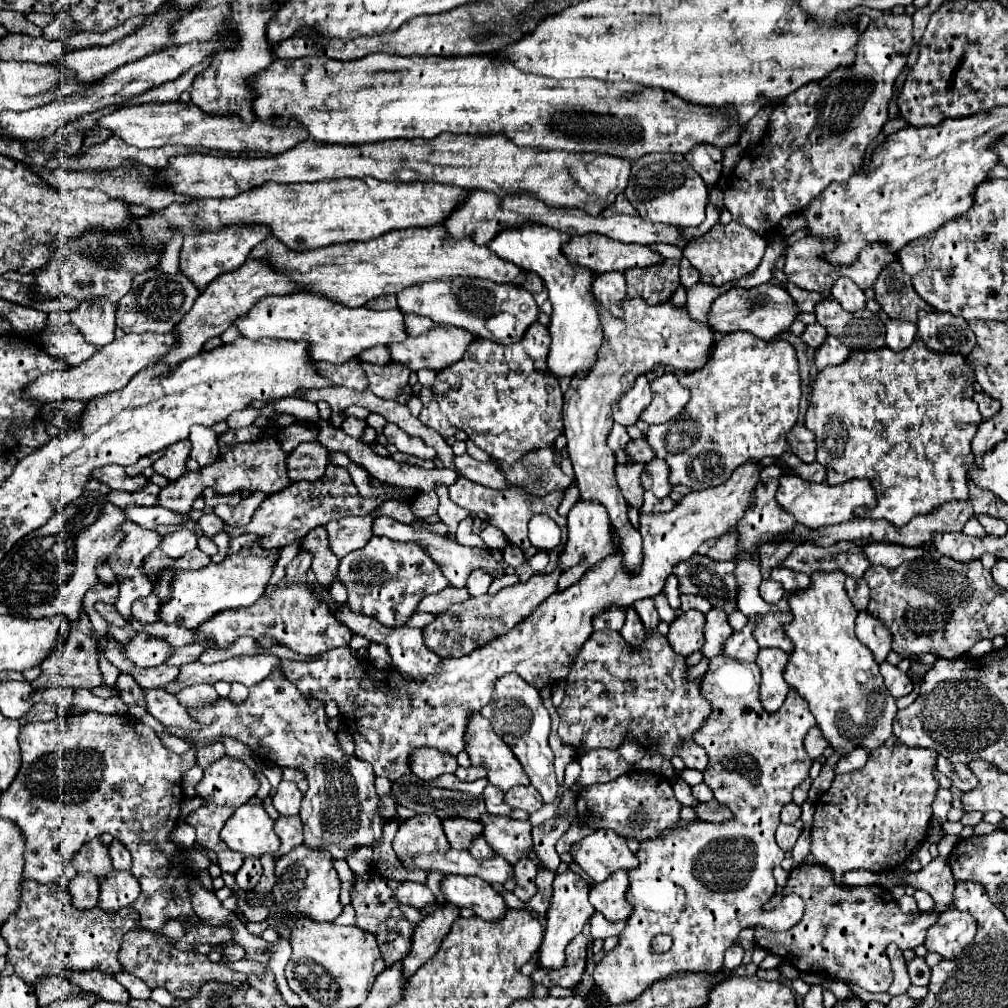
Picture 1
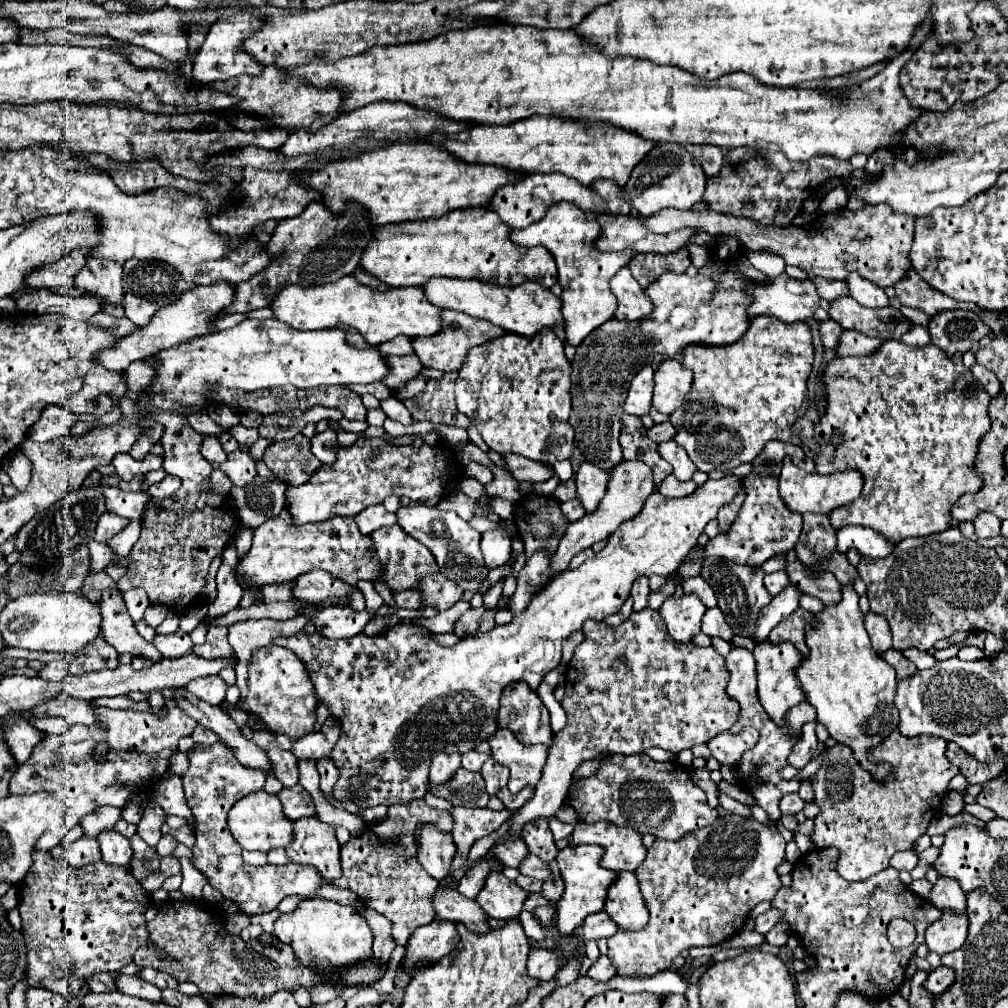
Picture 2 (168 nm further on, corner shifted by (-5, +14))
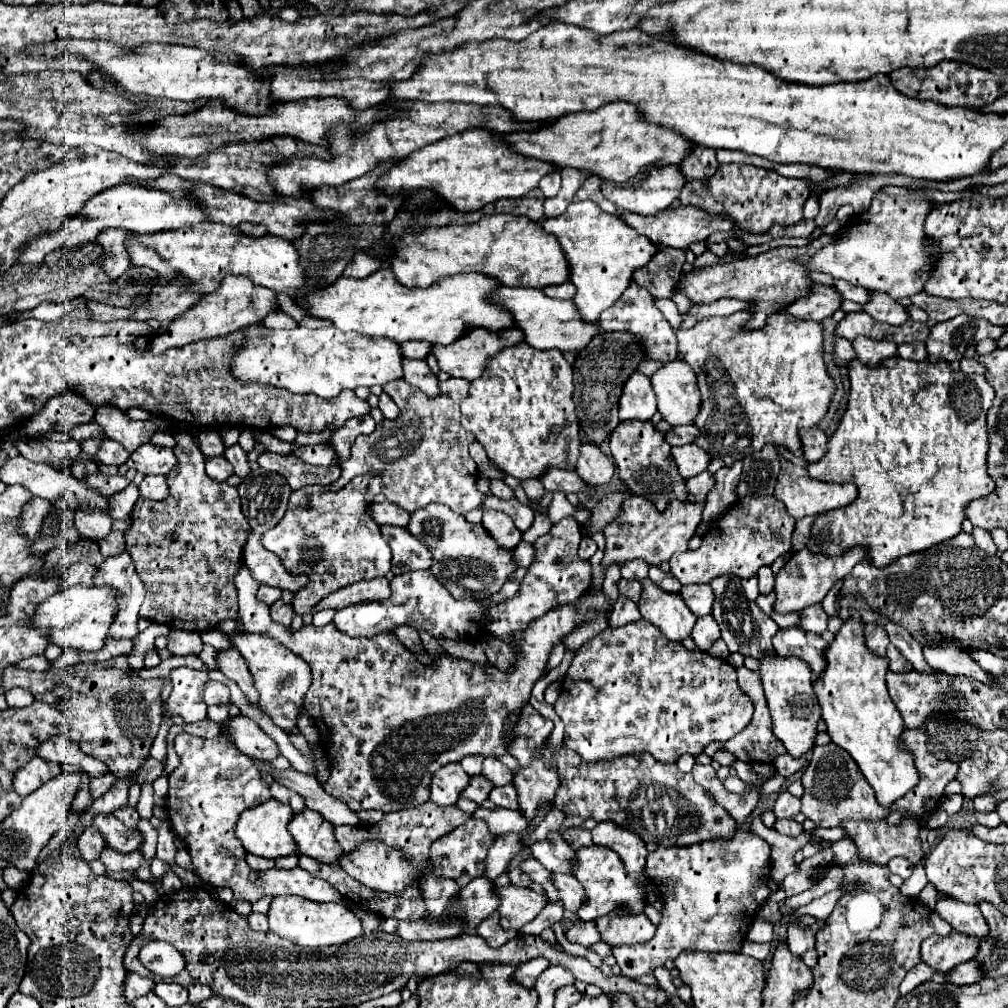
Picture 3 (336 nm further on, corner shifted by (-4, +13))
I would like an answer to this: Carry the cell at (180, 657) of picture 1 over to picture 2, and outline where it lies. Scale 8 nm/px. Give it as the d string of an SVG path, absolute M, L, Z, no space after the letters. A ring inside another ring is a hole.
M211 627L207 633L207 639L203 645L193 645L191 649L195 655L205 657L205 659L215 659L215 657L233 657L233 649L227 643L227 627Z

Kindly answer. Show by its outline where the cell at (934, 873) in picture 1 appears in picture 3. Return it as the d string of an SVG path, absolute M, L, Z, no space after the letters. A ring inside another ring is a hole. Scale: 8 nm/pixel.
M954 898L938 900L938 914L960 934L974 936L978 940L986 938L990 928L976 904L962 904Z

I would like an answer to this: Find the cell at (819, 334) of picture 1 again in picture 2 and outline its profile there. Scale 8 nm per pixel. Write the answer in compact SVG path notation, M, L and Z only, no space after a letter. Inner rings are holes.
M833 319L819 321L819 335L821 335L821 343L825 347L835 349L835 345L839 343L839 333L841 333L841 327Z

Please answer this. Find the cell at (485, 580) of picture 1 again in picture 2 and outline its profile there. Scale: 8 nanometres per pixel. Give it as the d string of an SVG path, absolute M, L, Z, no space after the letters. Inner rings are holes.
M501 527L483 533L483 537L481 537L481 553L483 553L485 565L489 569L505 565L509 561L507 557L511 555L511 537Z

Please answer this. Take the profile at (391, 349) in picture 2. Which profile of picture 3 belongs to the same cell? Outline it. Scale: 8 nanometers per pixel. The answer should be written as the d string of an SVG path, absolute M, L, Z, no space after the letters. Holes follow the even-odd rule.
M404 342L402 344L402 354L406 358L420 358L424 360L434 346L430 346L430 342Z

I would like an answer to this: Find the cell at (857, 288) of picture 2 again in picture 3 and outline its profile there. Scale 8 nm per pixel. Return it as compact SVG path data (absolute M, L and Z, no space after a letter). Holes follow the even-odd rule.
M870 292L870 294L872 294L872 298L864 306L864 312L868 312L878 322L886 322L886 324L892 324L892 326L902 326L910 318L908 310L904 306L900 306L888 294L874 294L874 292Z

